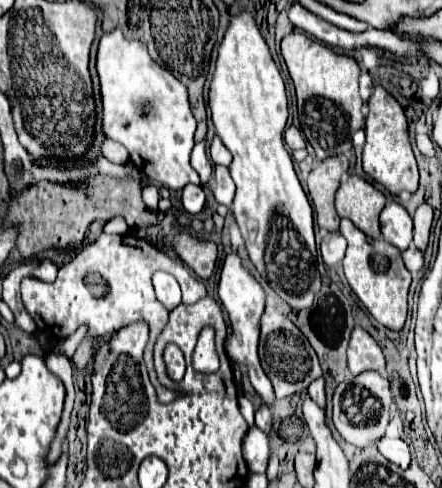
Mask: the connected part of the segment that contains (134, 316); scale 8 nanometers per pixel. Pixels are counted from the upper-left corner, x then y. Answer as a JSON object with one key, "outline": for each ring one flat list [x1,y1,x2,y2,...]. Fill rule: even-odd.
{"outline":[[101,233,95,243,85,247,81,253,77,253,69,263,65,263,59,269,57,279,53,283,45,283,45,281,39,281,35,277,25,277,21,281,23,305,31,313,31,317,35,319,39,330,44,333,48,328,53,337,65,339,81,323,89,325,87,337,81,341,79,349,73,355,73,363,79,369,85,367,93,359,93,349,95,349,95,343,99,339,115,333,123,325,129,325,129,323,135,323,135,321,147,321,149,327,151,327,149,343,147,343,147,349,145,349,145,363,147,363,147,369,149,369,149,377,151,377,151,383,157,389,159,401,171,403,177,397,183,397,185,393,175,391,175,389,167,389,165,385,161,385,159,379,157,379,155,367,153,367,153,347,155,347,155,341,162,332,162,328,168,322,168,311,158,302,155,293,153,293,151,275,153,275,155,269,163,269,171,275,177,275,177,281,181,283,182,303,192,303,206,296,207,291,203,281,197,279,195,273,191,269,187,269,179,259,169,257,167,253,161,253,153,243,143,241,135,235],[89,271,103,275,103,279,107,281,109,293,105,297,97,299,85,287,85,275]]}

